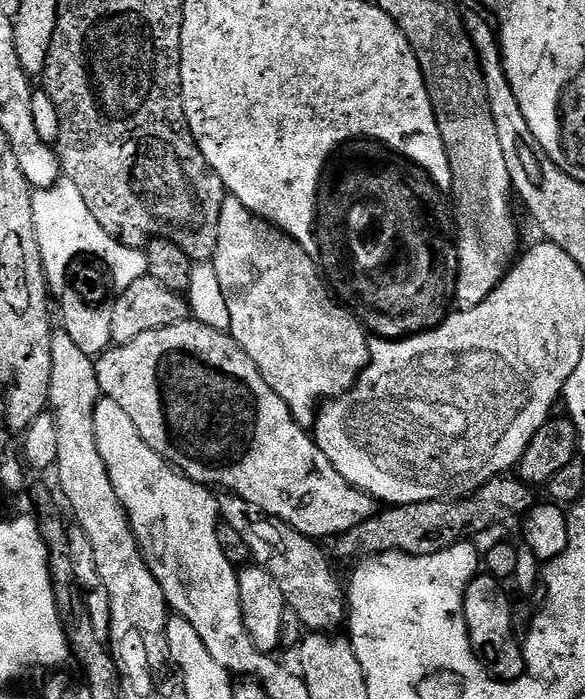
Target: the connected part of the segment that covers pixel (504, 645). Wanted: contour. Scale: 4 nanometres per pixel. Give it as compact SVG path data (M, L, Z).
M478 574L464 591L464 621L477 660L497 680L517 680L525 670L521 637L512 625L513 601L504 593L505 585L487 574Z

